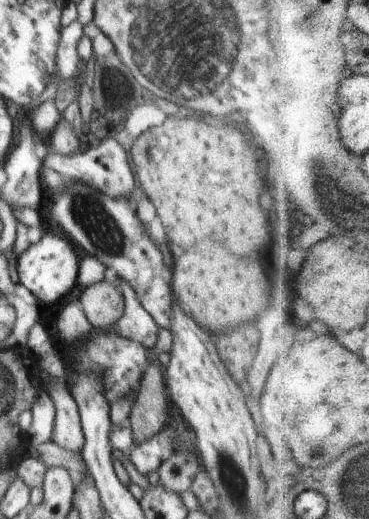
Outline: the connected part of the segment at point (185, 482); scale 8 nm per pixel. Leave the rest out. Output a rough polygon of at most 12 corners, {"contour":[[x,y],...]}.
{"contour":[[173,452],[158,467],[159,484],[172,493],[192,489],[202,469],[193,453]]}

